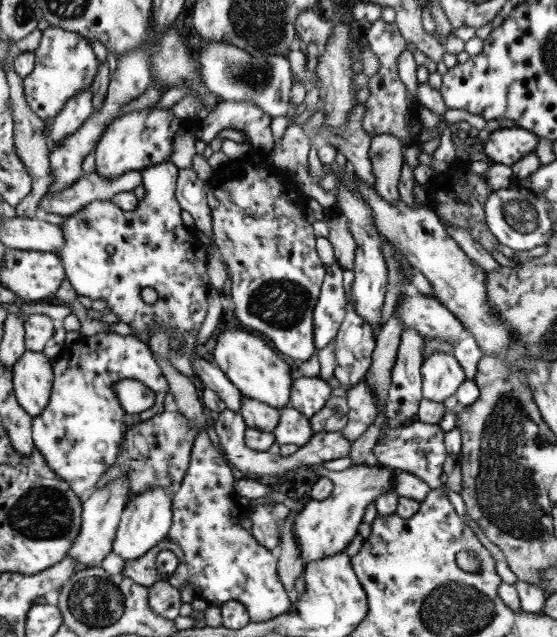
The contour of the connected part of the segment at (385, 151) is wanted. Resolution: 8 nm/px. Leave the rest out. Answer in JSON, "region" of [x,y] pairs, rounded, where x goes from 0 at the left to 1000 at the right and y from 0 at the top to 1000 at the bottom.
{"region":[[[673,210],[666,214],[657,245],[673,279],[673,303],[697,320],[707,320],[718,312],[713,289],[724,259],[722,226],[702,210]]]}

